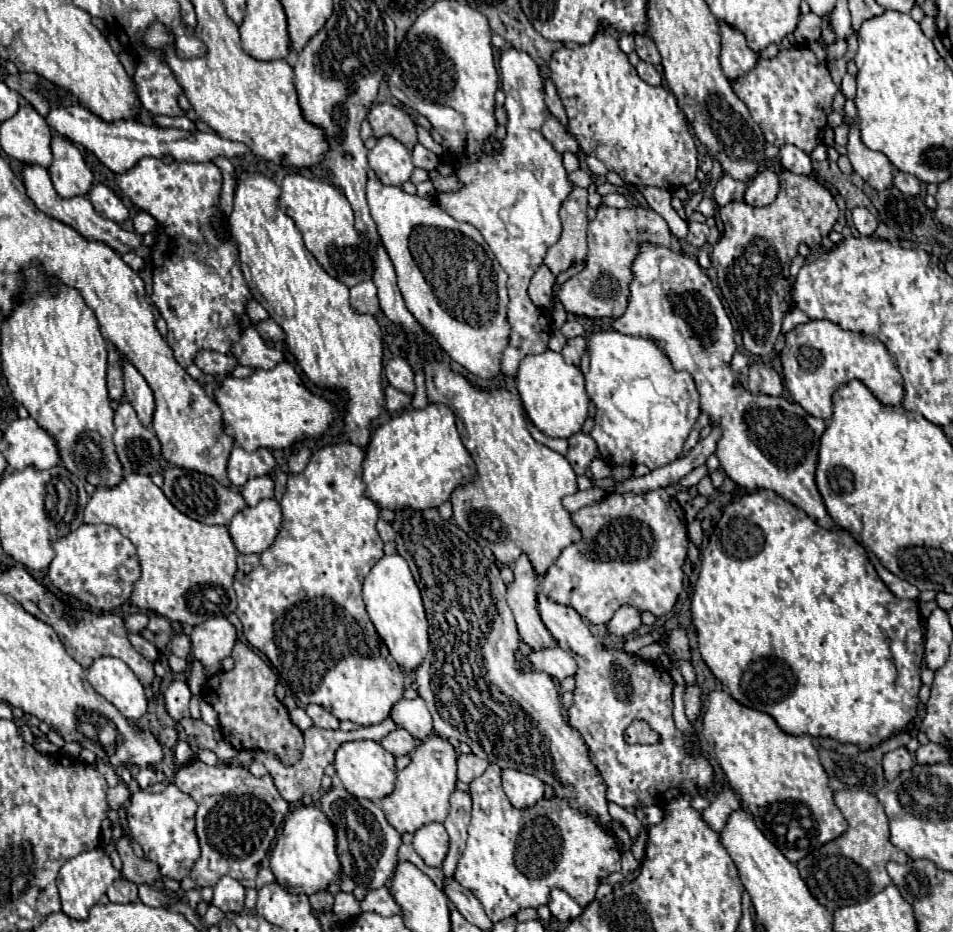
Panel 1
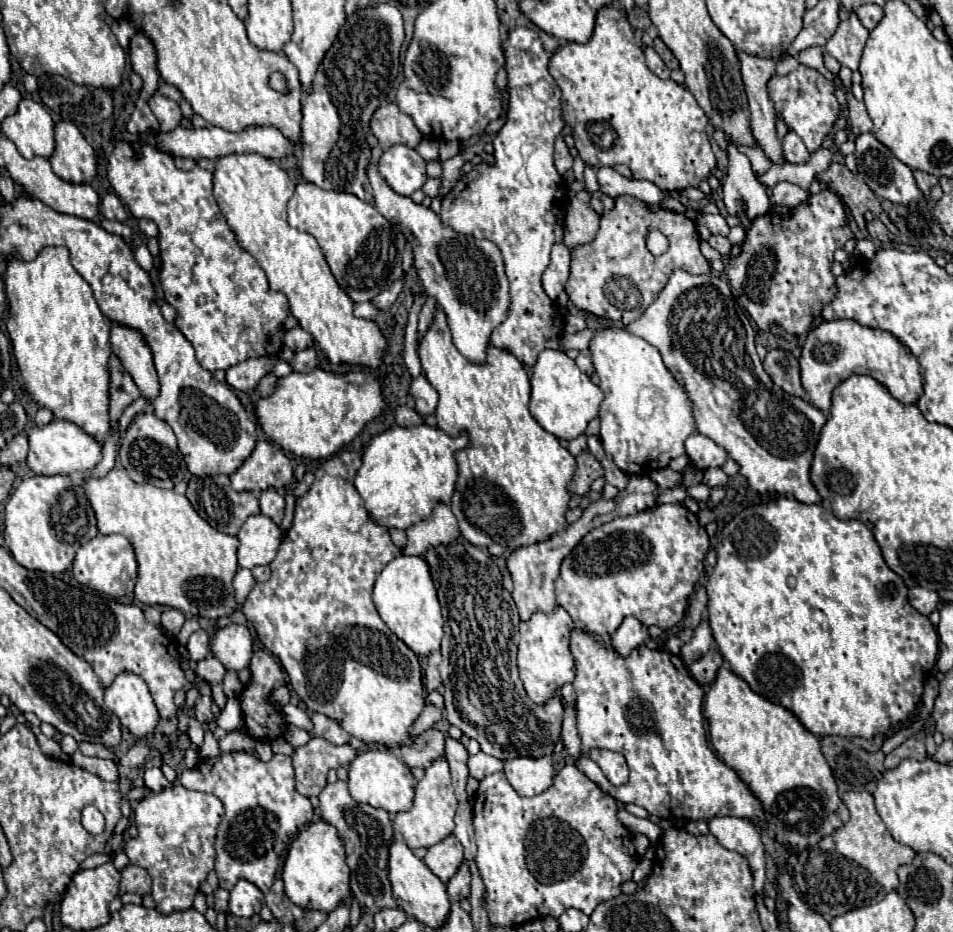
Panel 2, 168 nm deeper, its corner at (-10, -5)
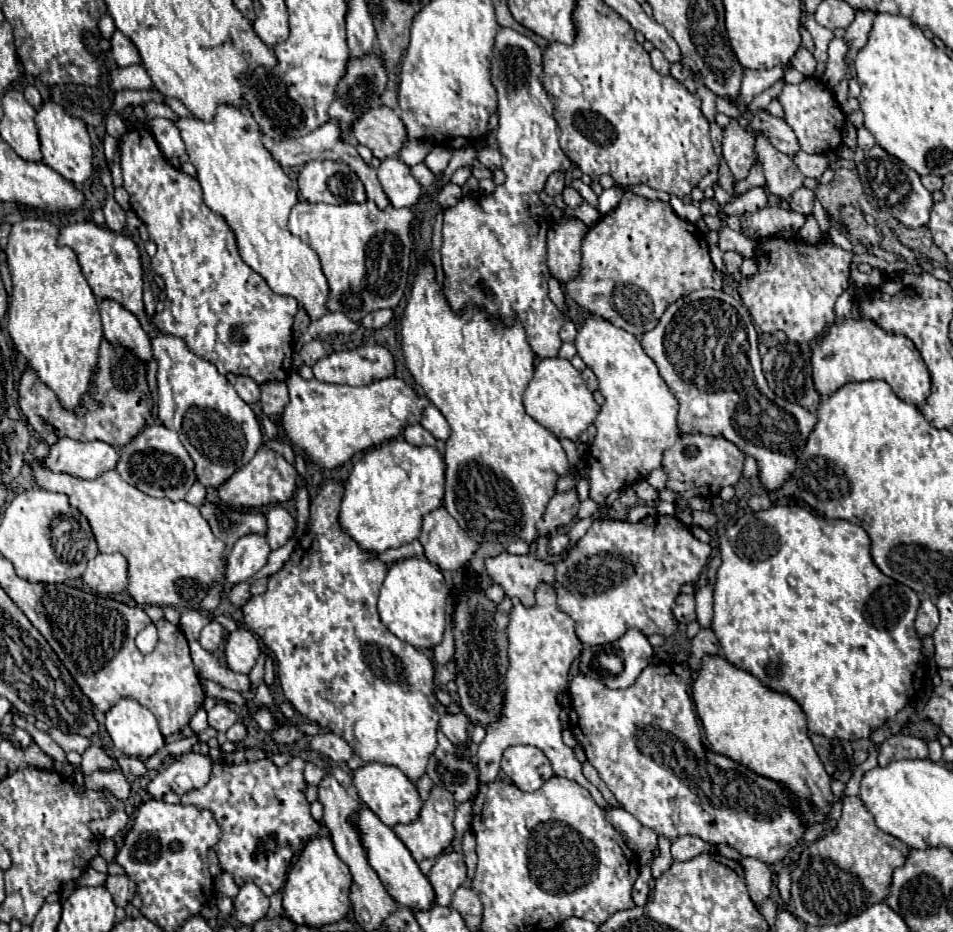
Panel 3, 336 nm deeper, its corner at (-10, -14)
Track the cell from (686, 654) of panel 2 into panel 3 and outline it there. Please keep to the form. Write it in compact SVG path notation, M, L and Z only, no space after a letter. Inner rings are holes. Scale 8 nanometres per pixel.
M704 586L696 592L696 616L698 616L698 624L700 630L706 630L712 622L712 586Z

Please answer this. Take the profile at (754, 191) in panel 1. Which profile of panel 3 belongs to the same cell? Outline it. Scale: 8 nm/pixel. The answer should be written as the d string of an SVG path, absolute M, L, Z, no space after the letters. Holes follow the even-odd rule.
M798 188L796 192L794 192L794 196L790 198L790 208L794 210L794 212L800 212L800 214L810 214L812 212L812 200L814 200L814 190L810 190L810 188Z

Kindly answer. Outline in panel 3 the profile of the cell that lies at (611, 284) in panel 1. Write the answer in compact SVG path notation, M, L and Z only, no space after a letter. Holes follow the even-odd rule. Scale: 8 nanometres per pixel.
M626 192L620 204L596 222L582 240L580 276L566 284L570 298L582 308L634 336L652 330L666 306L700 288L722 288L704 234L678 218L670 204Z

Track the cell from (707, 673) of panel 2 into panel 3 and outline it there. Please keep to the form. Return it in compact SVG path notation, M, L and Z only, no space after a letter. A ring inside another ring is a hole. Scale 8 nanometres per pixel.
M700 630L698 636L692 640L692 650L690 650L690 658L688 658L688 666L692 668L692 672L698 672L702 658L710 656L710 654L720 654L718 640L712 630Z

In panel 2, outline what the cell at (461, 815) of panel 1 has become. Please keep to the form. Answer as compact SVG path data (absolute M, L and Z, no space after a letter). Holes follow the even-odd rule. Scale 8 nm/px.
M466 863L446 883L446 887L448 887L448 895L450 895L452 901L458 901L462 897L470 897L470 871L468 871L468 865Z

